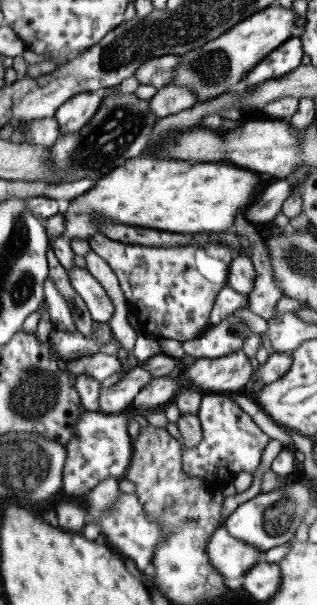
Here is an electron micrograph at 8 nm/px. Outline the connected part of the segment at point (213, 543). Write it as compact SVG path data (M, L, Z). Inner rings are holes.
M222 525L217 526L209 536L205 553L209 565L219 571L225 580L241 577L255 562L263 559L263 553L259 549L253 549L251 545L245 545L243 541L231 537Z

